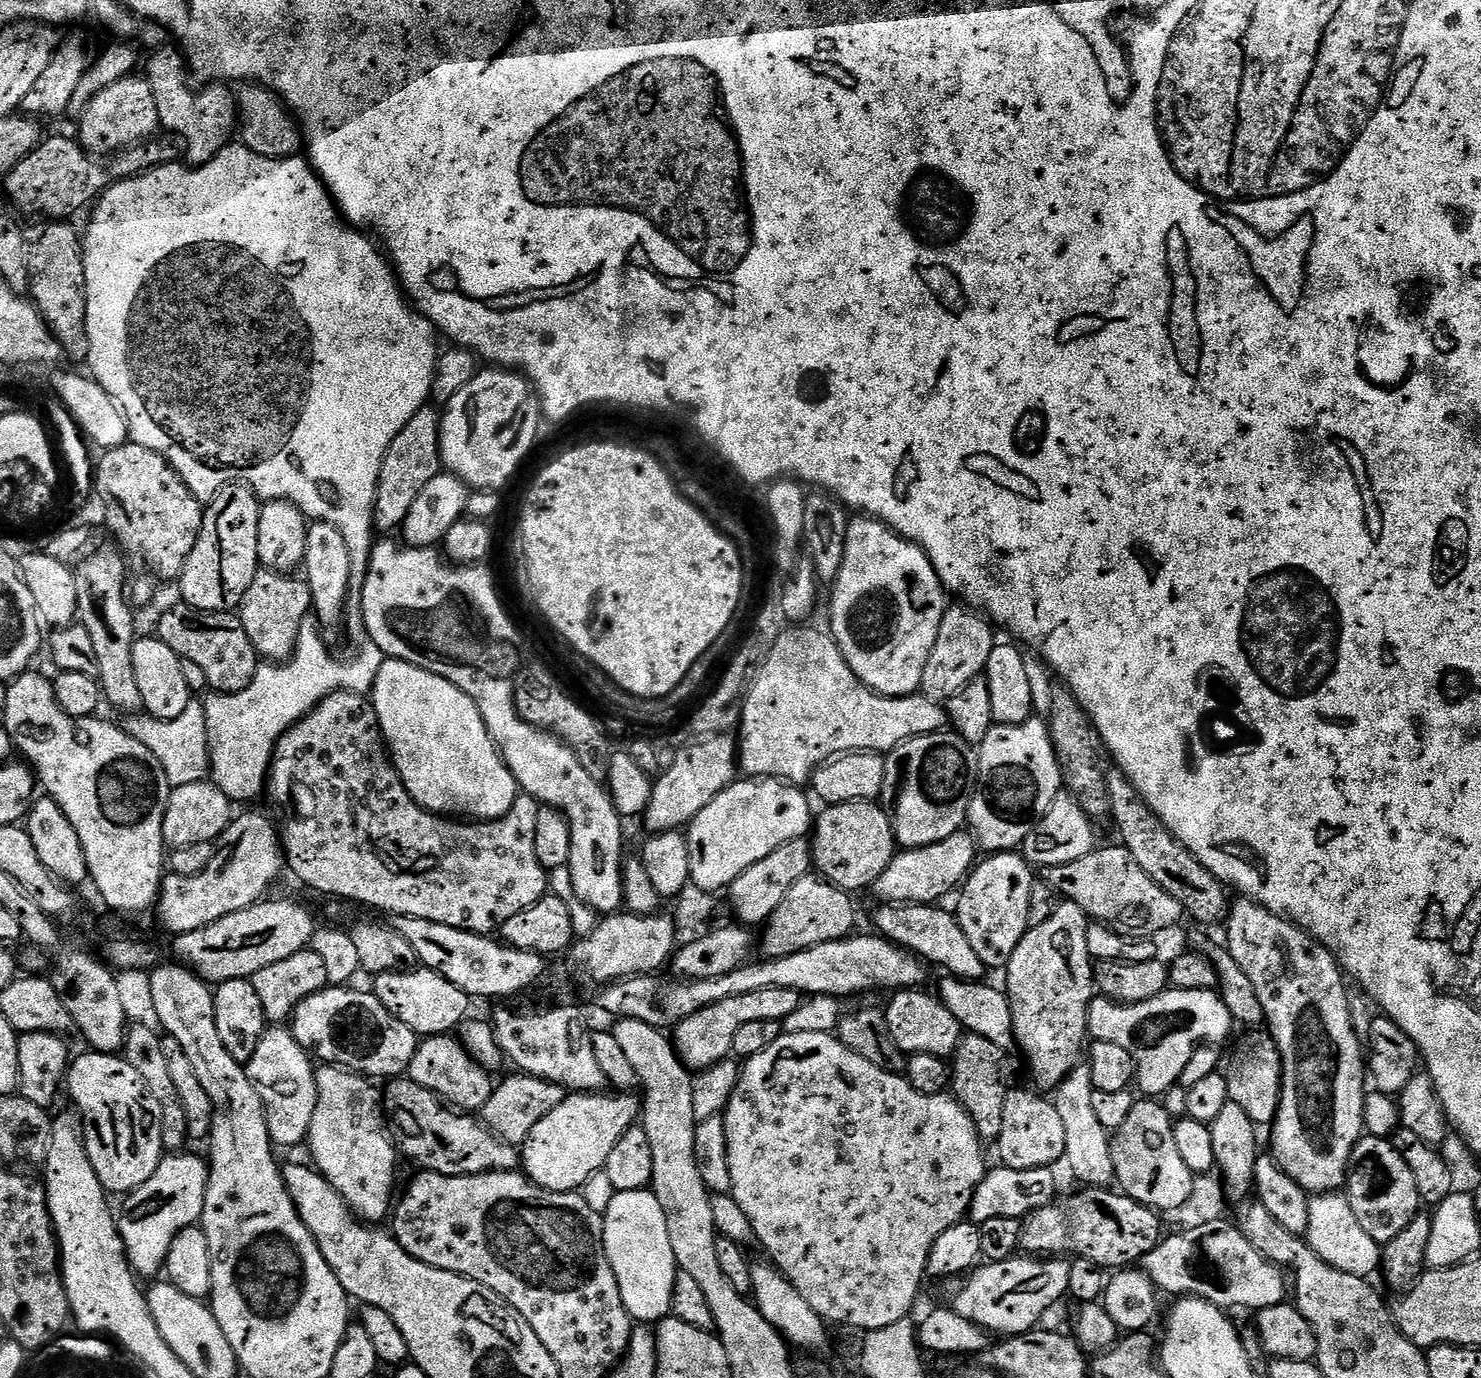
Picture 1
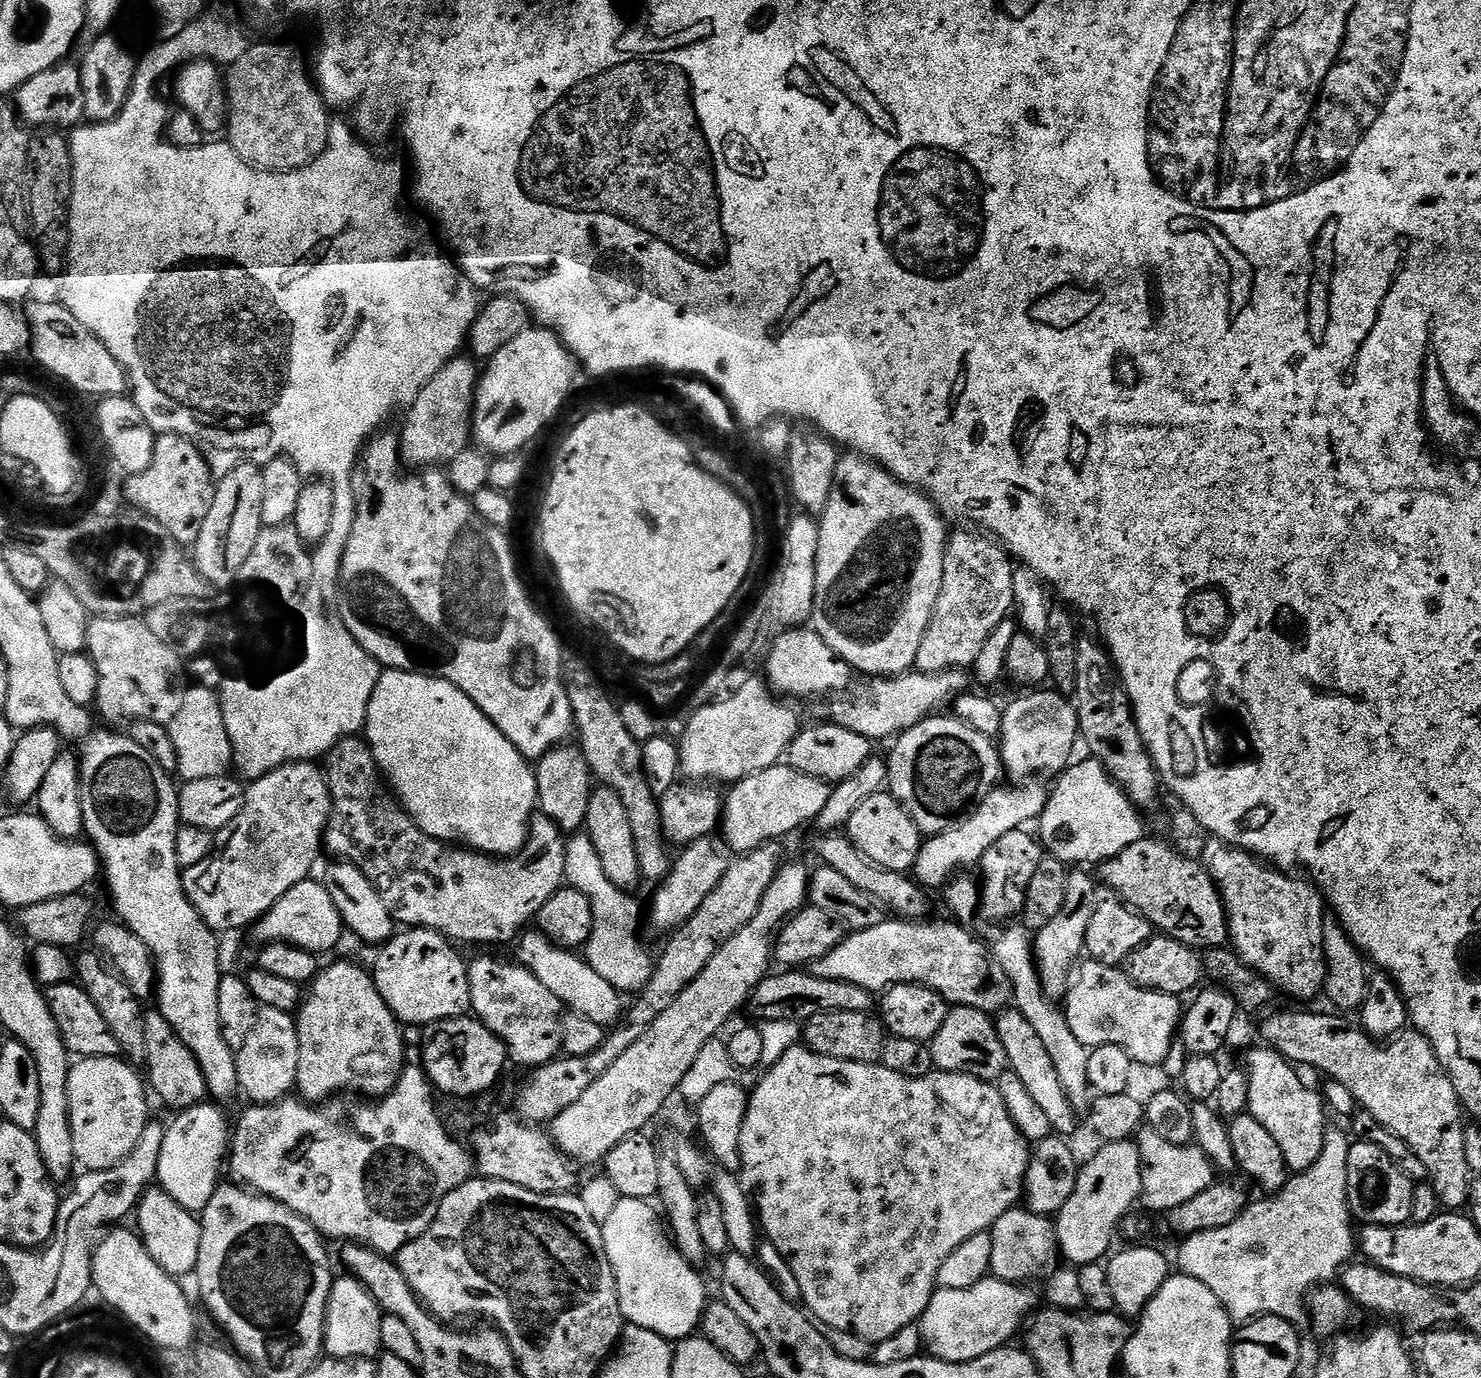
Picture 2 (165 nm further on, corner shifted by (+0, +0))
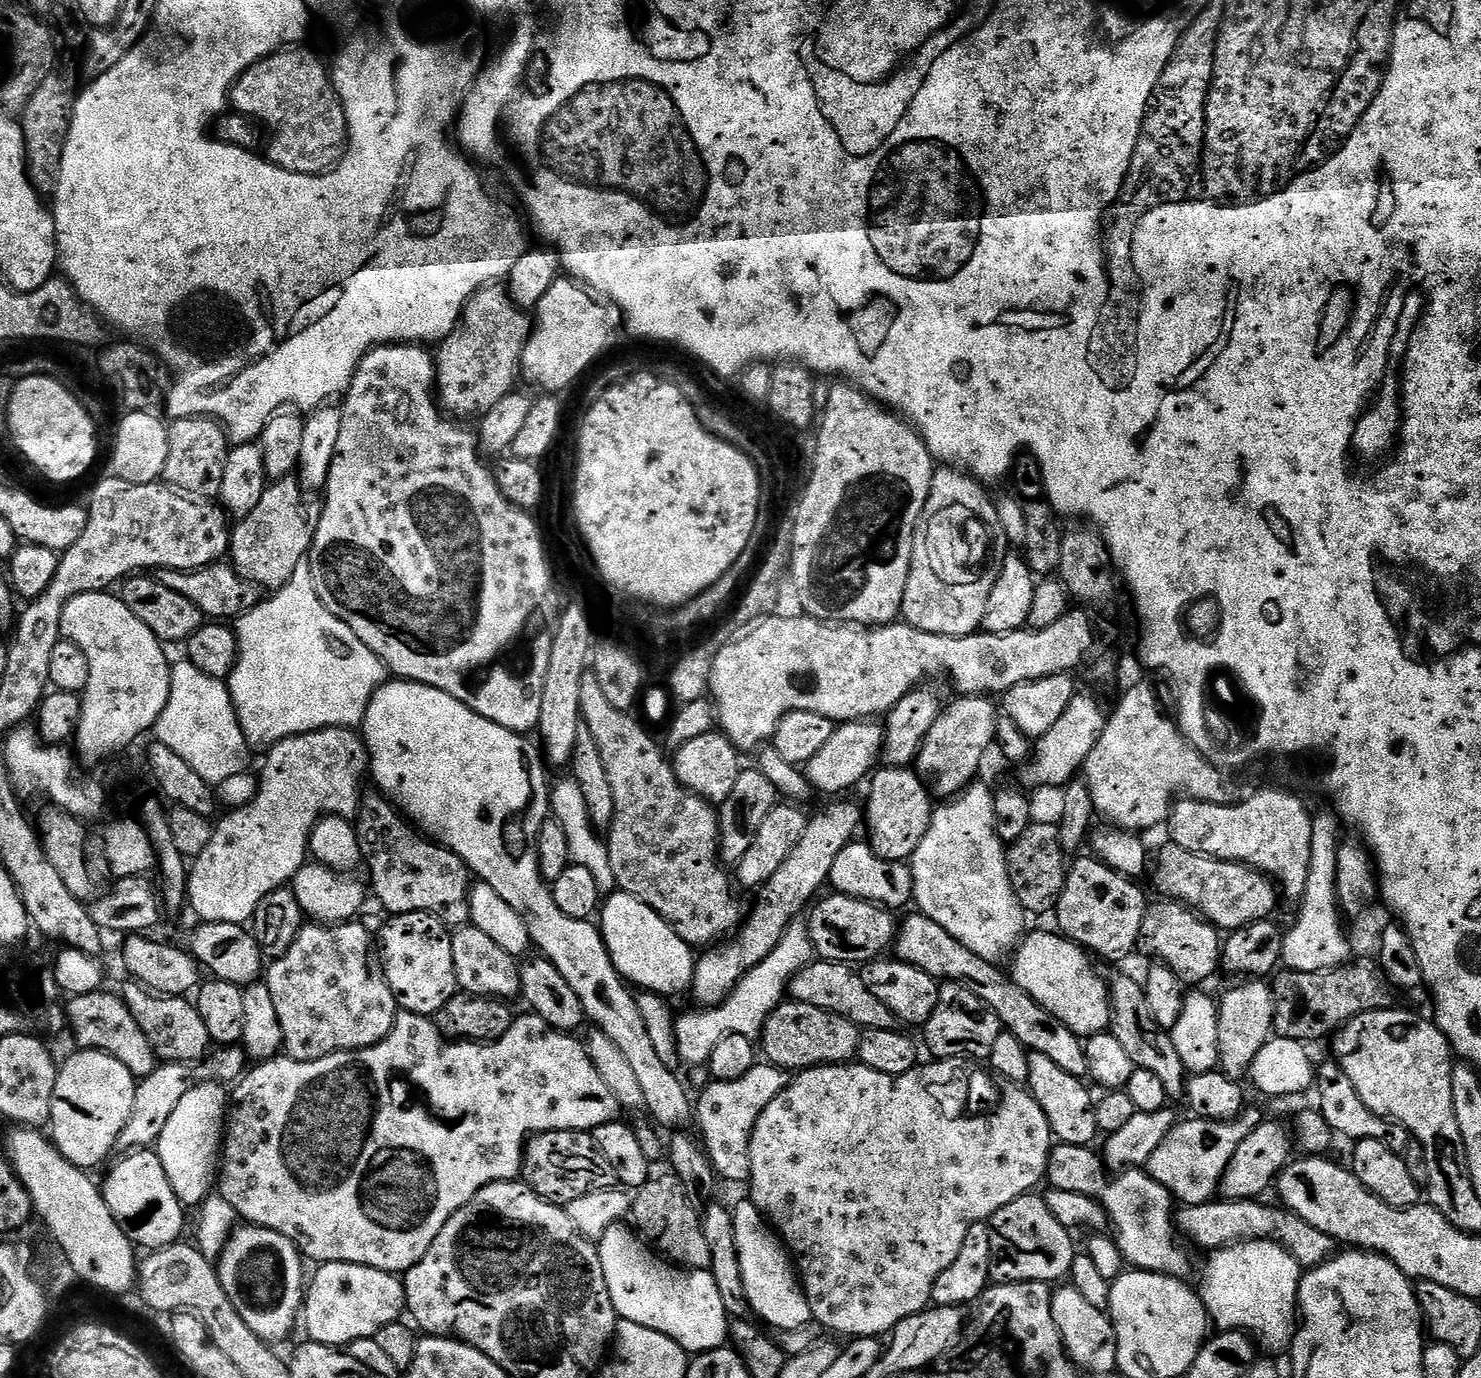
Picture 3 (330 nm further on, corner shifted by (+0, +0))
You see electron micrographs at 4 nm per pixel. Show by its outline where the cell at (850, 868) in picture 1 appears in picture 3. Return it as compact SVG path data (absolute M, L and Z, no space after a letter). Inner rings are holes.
M884 766L871 777L871 780L868 808L866 806L867 843L871 844L883 860L907 861L918 850L919 843L931 824L933 797L911 767Z

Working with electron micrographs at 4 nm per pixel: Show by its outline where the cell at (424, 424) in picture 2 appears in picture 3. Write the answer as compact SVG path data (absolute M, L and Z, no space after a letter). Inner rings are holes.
M489 286L476 292L468 300L456 329L439 345L440 353L437 351L434 356L435 391L443 411L456 418L482 418L494 410L494 406L517 387L516 375L522 372L524 347L533 323L533 317L512 301L507 287Z

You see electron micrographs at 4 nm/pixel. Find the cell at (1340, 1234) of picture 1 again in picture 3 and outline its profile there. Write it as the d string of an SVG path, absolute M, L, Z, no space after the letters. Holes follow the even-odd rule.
M1247 1240L1215 1249L1203 1270L1198 1291L1209 1321L1217 1331L1243 1331L1252 1335L1259 1345L1272 1352L1287 1353L1298 1327L1300 1279L1303 1269L1294 1257L1280 1244L1272 1240Z

